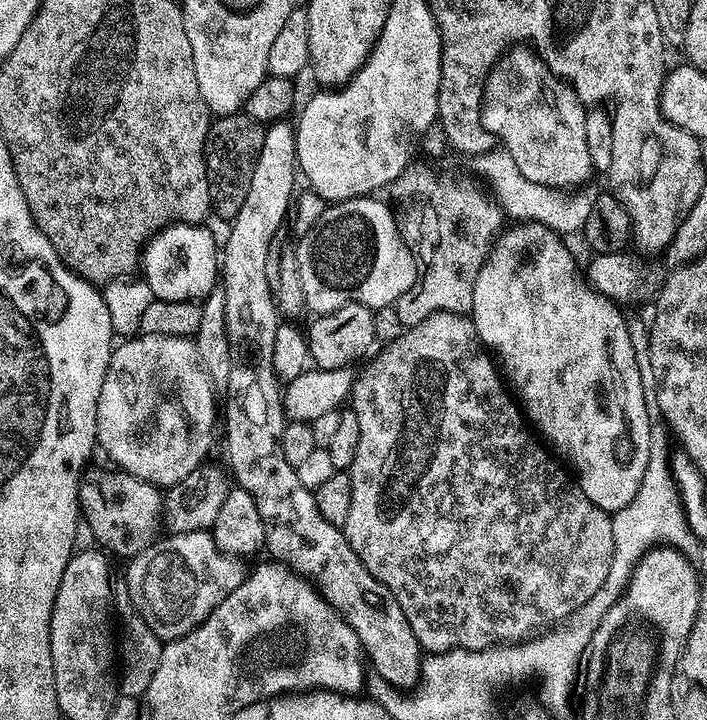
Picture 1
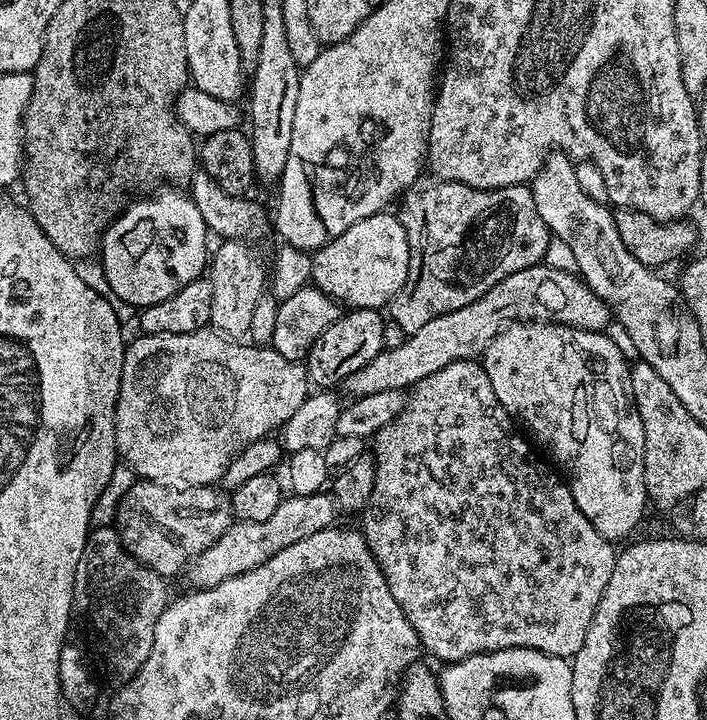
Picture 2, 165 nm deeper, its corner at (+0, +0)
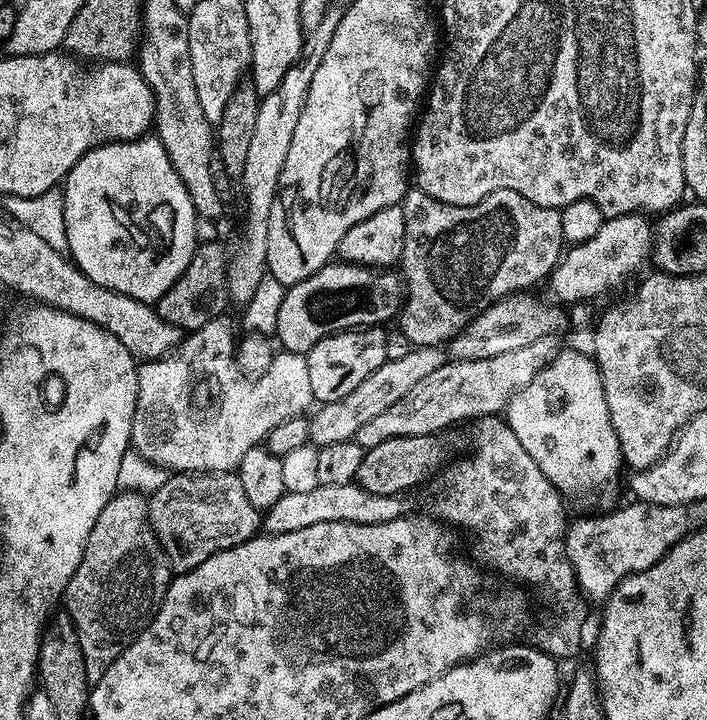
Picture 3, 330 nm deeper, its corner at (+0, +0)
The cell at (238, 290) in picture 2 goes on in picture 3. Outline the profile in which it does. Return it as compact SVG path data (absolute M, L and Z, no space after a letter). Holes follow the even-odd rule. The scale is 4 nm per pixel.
M329 3L326 14L322 14L322 22L318 22L314 30L306 33L302 50L294 66L286 70L286 78L282 78L278 90L263 93L258 106L258 119L248 147L246 167L238 182L239 187L244 187L244 221L240 224L241 236L227 253L228 298L233 305L245 306L250 303L257 293L259 282L265 276L268 266L268 223L278 190L278 178L282 174L286 154L290 150L290 142L294 142L294 126L298 126L298 118L306 106L308 87L310 82L314 82L314 74L318 71L322 58L326 58L326 50L330 50L330 38L334 38L334 30L338 30L338 22L342 22L344 10L343 3Z

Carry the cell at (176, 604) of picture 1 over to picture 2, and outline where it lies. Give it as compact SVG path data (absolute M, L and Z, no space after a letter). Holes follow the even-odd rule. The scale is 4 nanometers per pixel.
M327 491L315 492L309 496L292 494L289 497L289 500L288 497L281 499L278 510L274 510L270 518L241 520L231 524L226 534L222 534L222 538L214 542L214 546L202 550L202 554L198 554L192 561L186 572L189 582L192 583L189 585L193 589L218 586L238 574L246 574L262 566L262 562L274 558L278 550L294 546L294 542L302 542L302 538L310 538L310 534L333 527L337 523L336 502Z

